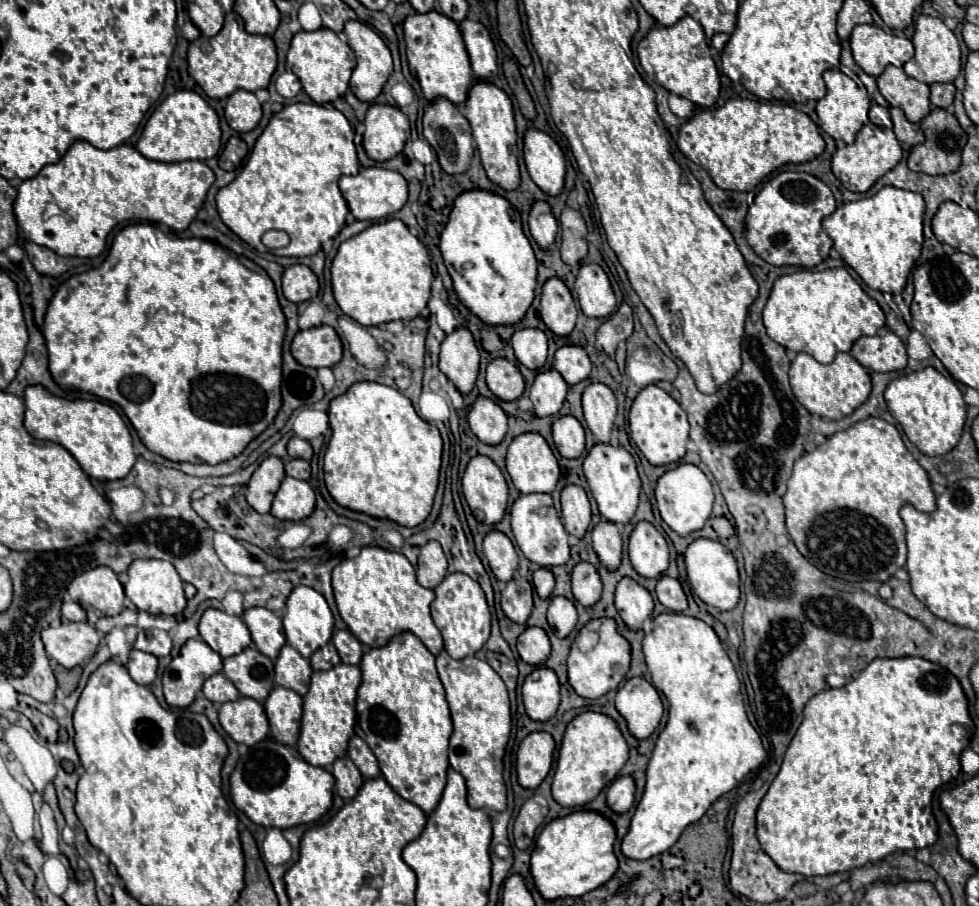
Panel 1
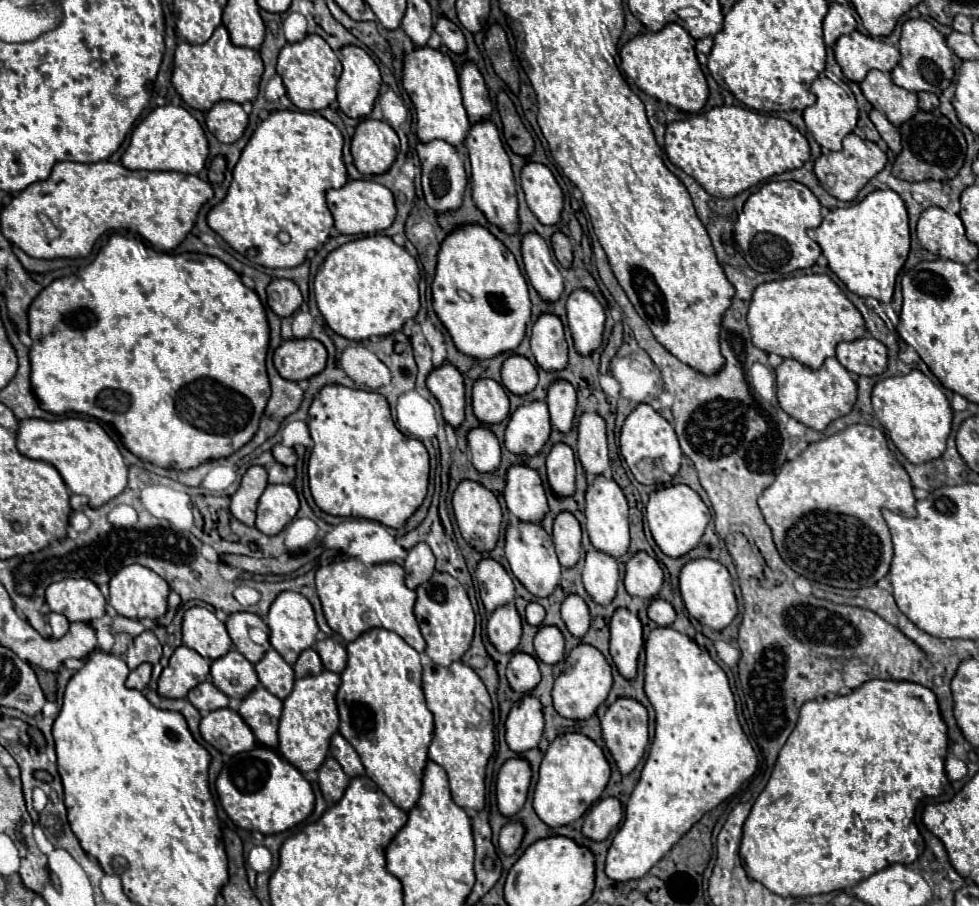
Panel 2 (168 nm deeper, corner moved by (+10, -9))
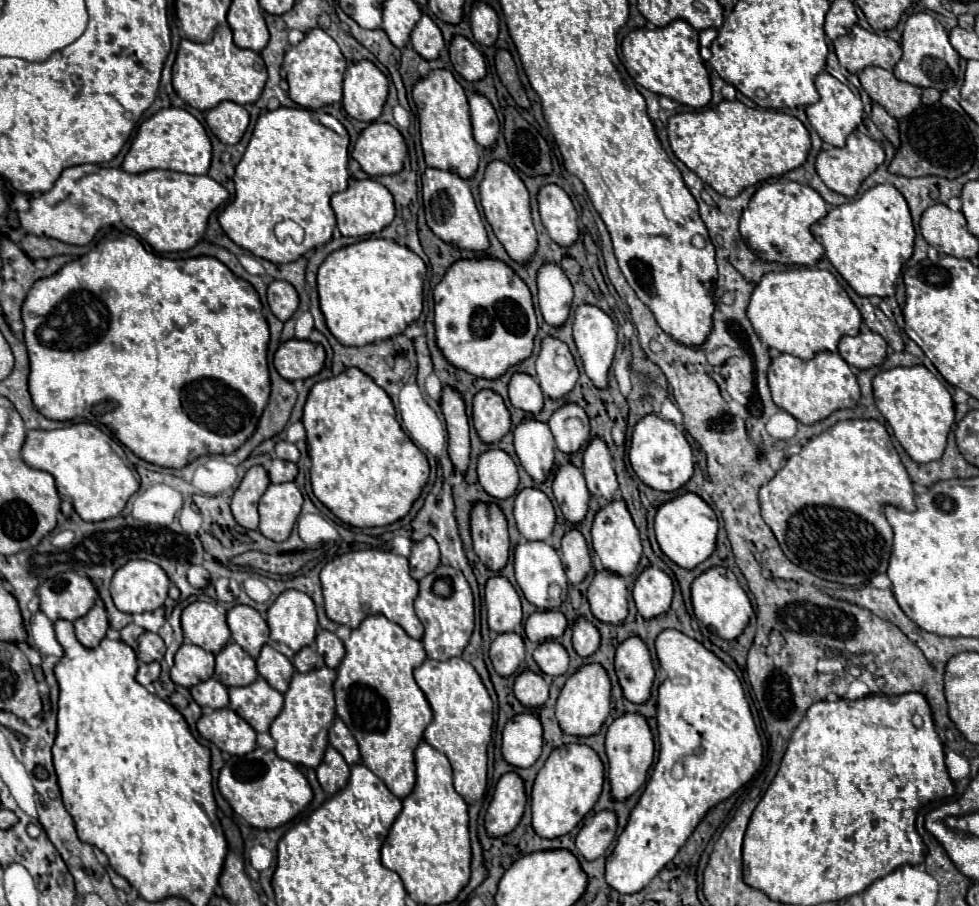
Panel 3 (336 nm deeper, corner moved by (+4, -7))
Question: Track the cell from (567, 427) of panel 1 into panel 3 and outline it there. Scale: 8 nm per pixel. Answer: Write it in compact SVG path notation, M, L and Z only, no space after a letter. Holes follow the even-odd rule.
M571 462L563 464L553 480L553 494L559 502L565 518L573 524L581 524L589 510L589 490L585 486L583 472Z

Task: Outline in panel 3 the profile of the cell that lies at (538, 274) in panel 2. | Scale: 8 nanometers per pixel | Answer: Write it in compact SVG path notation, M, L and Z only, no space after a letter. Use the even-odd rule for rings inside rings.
M545 264L539 270L537 286L539 286L539 310L543 314L543 320L553 328L561 328L569 318L573 300L573 288L569 278L563 274L559 266Z

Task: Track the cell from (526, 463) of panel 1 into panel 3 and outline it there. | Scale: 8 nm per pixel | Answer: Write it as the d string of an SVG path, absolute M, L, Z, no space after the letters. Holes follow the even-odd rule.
M525 488L515 498L515 520L519 532L527 540L545 542L553 534L555 510L541 490Z

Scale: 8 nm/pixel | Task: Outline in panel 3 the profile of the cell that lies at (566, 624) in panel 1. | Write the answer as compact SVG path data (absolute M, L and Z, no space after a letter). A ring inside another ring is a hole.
M547 640L539 644L537 650L533 652L533 660L537 662L539 670L547 676L561 676L567 672L569 666L569 656L565 648L555 640Z

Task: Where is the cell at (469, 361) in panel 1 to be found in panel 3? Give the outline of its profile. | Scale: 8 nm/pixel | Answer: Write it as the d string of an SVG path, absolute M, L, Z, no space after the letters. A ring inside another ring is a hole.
M445 386L441 410L449 432L449 458L455 472L465 474L469 466L469 422L465 414L465 404L457 390Z

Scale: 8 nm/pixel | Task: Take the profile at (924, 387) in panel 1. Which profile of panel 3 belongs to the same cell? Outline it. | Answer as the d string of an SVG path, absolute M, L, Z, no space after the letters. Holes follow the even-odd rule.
M897 366L883 370L873 378L875 404L893 428L895 438L905 452L919 464L933 462L943 456L947 434L955 420L955 404L949 390L925 366Z

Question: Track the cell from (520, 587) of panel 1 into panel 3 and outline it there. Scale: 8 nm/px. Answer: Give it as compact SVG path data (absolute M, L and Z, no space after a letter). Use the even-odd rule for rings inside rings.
M517 632L511 634L497 634L489 648L489 658L495 672L503 678L515 674L525 658L523 638Z

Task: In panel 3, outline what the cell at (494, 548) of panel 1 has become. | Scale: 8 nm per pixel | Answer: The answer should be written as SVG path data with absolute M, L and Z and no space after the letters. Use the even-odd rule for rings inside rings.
M503 576L489 578L485 586L485 604L487 604L487 622L491 632L509 634L519 628L521 602L507 578Z

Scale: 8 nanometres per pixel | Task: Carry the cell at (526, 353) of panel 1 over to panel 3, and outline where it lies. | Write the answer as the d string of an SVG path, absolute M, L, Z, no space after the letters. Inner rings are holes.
M513 374L509 382L509 402L527 414L539 414L543 410L543 392L535 378L527 374Z

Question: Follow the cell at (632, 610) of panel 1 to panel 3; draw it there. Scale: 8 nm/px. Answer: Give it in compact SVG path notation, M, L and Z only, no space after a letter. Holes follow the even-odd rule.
M627 638L615 654L615 674L623 696L633 704L643 704L651 696L655 670L651 654L641 638Z

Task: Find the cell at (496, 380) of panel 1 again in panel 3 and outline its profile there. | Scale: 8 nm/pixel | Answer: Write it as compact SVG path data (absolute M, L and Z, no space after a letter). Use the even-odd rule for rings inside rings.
M481 390L473 398L473 426L485 444L499 442L511 430L505 402L493 390Z

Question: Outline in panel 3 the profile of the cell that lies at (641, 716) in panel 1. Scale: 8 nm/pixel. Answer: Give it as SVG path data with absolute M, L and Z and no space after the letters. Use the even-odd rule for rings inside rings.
M639 714L619 716L607 730L605 750L607 750L607 758L609 758L609 776L607 778L611 784L611 800L623 802L643 786L643 782L647 780L647 770L651 768L651 762L653 762L653 752L655 752L653 734L651 734L645 718Z

